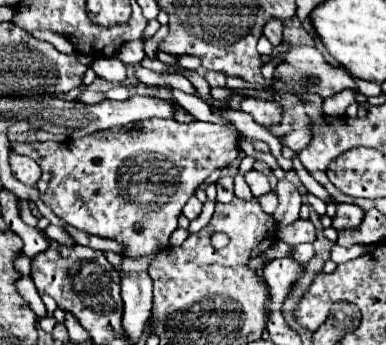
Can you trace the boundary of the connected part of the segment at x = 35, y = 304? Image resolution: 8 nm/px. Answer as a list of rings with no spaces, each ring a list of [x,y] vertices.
[[[20,277],[20,279],[16,281],[16,289],[18,289],[18,293],[28,301],[30,309],[32,309],[38,317],[46,317],[44,303],[42,303],[38,291],[36,291],[36,285],[30,281],[30,277]]]

